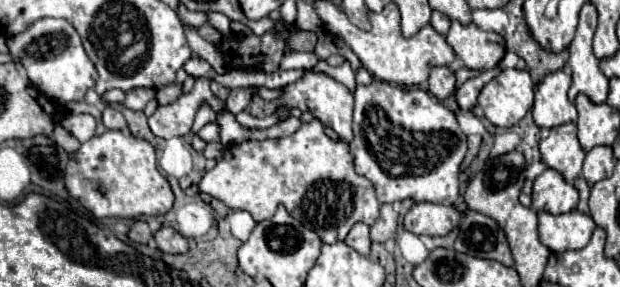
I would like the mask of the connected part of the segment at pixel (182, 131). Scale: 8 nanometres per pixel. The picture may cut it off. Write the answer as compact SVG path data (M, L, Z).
M198 79L194 89L188 95L178 97L174 103L158 107L152 117L148 117L148 125L156 137L170 139L178 135L188 135L196 117L196 111L202 103L210 103L212 109L218 113L224 103L218 101L212 91L210 83L206 79Z

